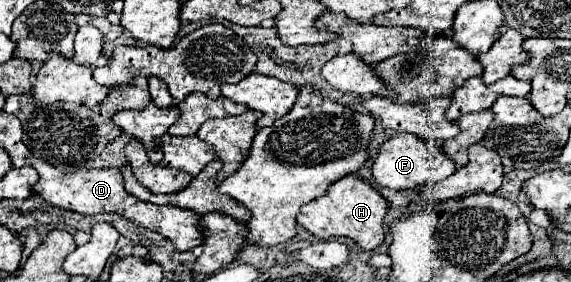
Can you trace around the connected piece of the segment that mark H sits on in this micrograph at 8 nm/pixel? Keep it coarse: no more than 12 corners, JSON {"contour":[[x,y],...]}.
{"contour":[[351,174],[305,204],[297,222],[319,240],[383,242],[387,200]]}

